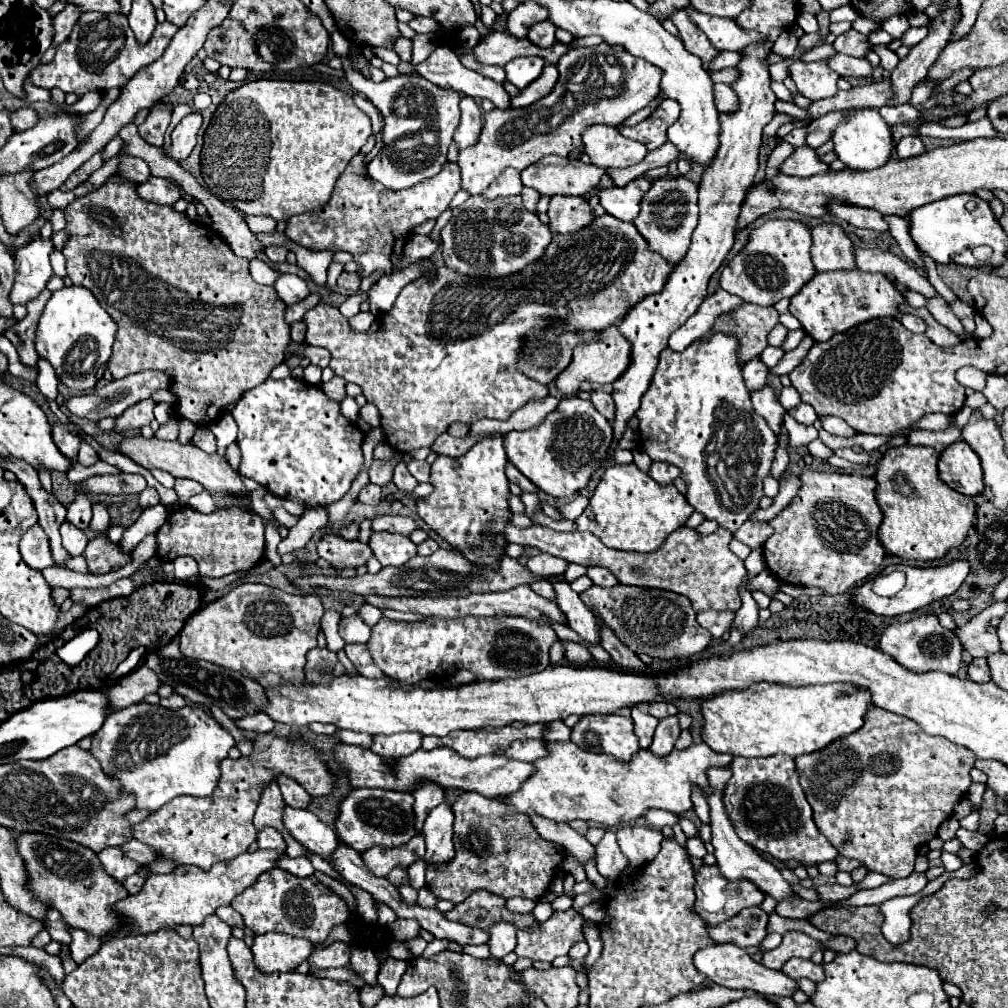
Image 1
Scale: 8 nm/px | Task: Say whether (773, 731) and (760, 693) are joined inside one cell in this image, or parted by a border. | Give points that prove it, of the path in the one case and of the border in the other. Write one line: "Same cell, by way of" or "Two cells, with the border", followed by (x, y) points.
Same cell, by way of (777, 712)

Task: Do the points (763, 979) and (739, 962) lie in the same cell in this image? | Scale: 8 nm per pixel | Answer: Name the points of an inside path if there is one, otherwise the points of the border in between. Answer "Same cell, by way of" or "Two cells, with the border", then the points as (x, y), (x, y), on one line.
Same cell, by way of (762, 979)

